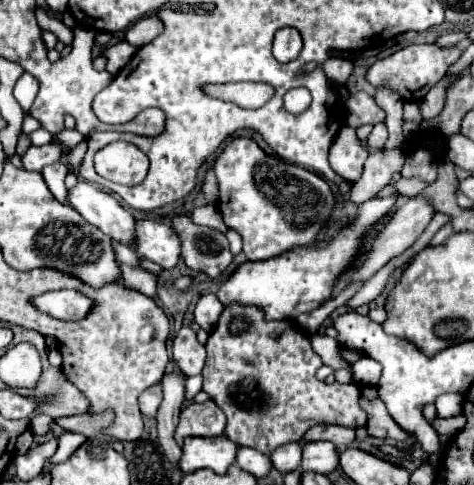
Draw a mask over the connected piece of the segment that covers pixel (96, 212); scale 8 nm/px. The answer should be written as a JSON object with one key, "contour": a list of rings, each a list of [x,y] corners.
{"contour":[[[82,181],[68,191],[68,201],[90,225],[110,235],[110,239],[124,243],[128,247],[134,245],[136,221],[132,213],[124,209],[112,195]]]}

